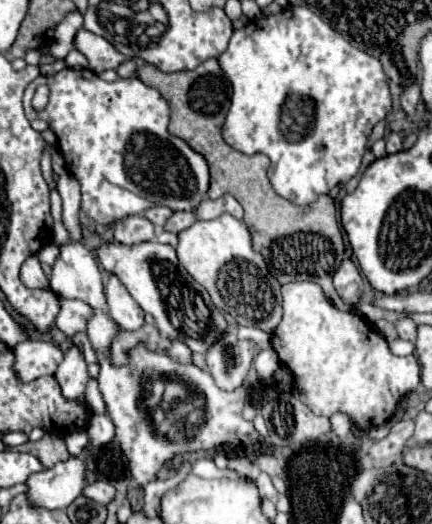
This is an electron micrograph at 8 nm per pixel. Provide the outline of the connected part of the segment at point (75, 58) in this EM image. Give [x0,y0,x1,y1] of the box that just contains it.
[65,50,89,70]

